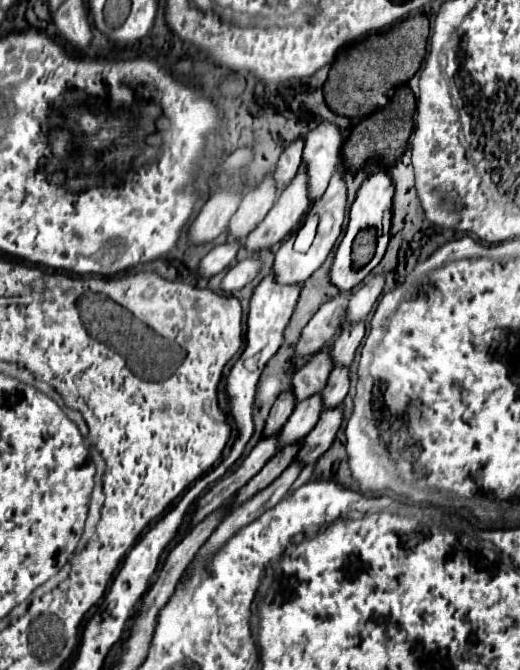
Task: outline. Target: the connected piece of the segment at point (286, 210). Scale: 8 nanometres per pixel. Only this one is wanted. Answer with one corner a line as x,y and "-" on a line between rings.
300,167
298,175
288,185
288,189
282,191
282,195
278,195
278,201
274,203
266,219
248,235
244,249
250,253
258,253
280,243
300,225
300,219
308,205
310,199
306,189
306,171

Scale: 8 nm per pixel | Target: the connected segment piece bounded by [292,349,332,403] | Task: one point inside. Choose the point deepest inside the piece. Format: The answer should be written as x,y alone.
311,379

